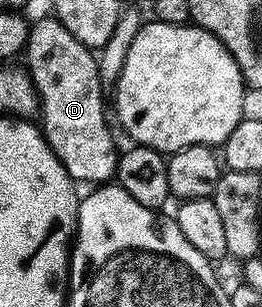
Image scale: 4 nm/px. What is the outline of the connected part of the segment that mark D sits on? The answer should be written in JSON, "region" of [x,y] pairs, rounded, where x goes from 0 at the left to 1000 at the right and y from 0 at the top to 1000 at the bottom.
{"region":[[[183,52],[183,59],[149,59],[137,72],[115,75],[103,104],[103,147],[95,153],[95,199],[99,225],[111,231],[118,254],[134,264],[134,287],[149,300],[156,322],[156,420],[164,427],[164,446],[176,450],[179,466],[195,472],[195,492],[218,505],[233,521],[240,544],[263,560],[263,573],[290,596],[313,599],[313,593],[363,593],[347,599],[408,599],[443,577],[443,531],[447,531],[447,492],[439,495],[439,463],[424,453],[424,423],[408,414],[408,384],[393,375],[393,296],[397,283],[378,261],[378,208],[366,179],[355,173],[351,153],[309,143],[309,130],[294,130],[294,117],[279,117],[279,104],[263,104],[263,91],[248,91],[248,78],[233,78],[221,59],[206,52]]]}

